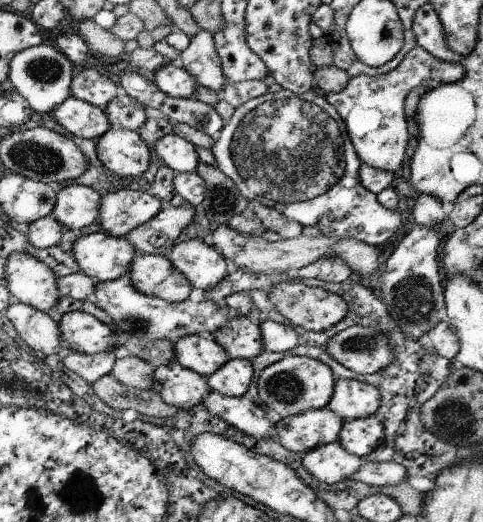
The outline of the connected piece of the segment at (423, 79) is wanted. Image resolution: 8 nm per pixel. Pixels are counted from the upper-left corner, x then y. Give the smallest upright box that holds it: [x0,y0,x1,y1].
[326,46,464,174]

